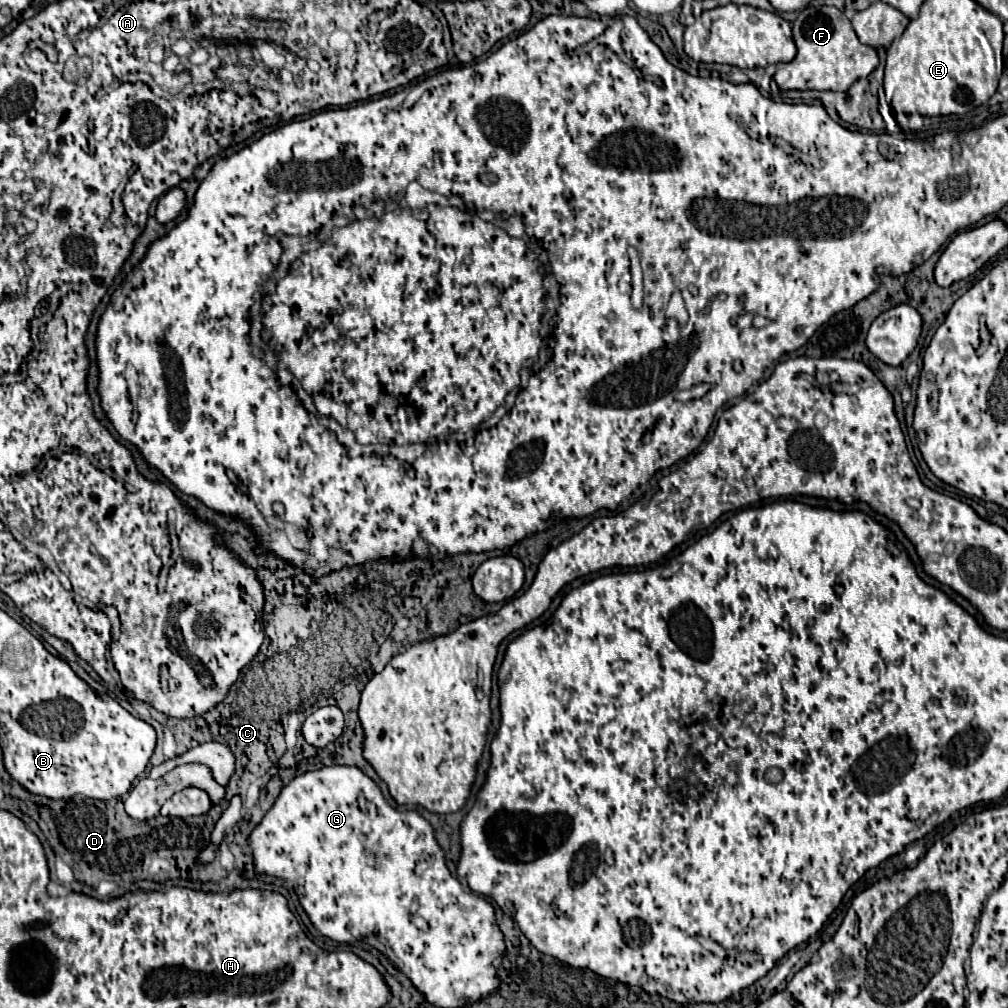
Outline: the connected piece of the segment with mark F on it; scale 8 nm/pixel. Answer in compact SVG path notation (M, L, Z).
M806 7L792 23L792 31L798 53L790 63L778 63L773 76L783 91L846 91L854 81L868 77L878 67L878 53L858 41L850 19L836 7Z

